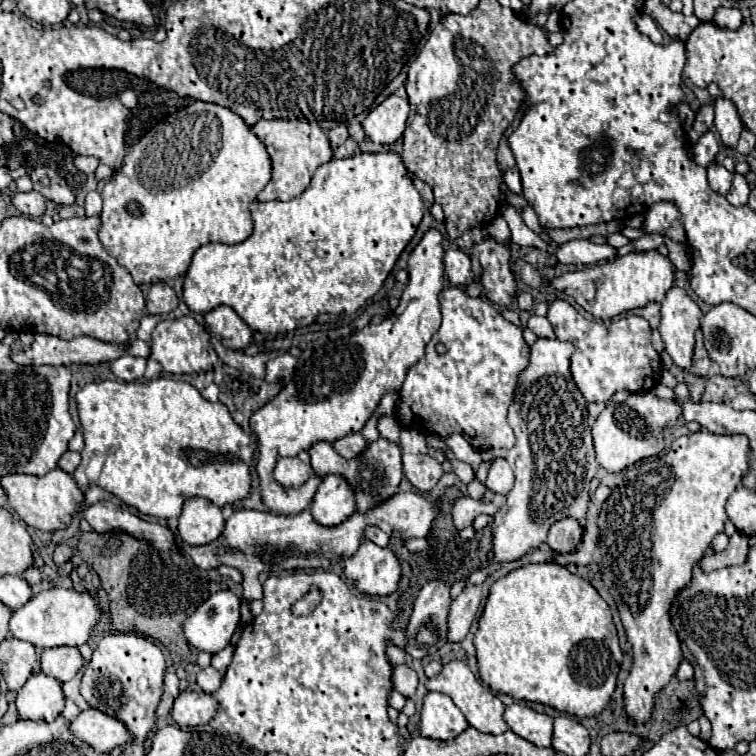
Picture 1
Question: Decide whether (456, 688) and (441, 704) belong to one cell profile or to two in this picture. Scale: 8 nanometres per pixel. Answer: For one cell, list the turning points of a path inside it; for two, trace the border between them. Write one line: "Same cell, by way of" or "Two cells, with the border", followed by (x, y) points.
Two cells, with the border (430, 691), (449, 695), (456, 704), (456, 707), (464, 714), (469, 726)

